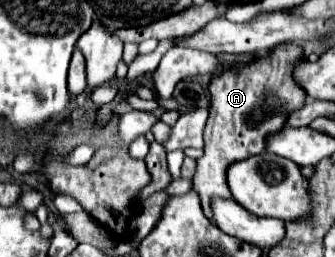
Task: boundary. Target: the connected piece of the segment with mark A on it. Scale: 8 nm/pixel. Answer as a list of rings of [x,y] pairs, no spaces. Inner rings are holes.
[[[283,43],[249,63],[235,63],[237,71],[221,71],[211,77],[207,85],[211,107],[205,127],[205,153],[197,159],[197,171],[193,177],[193,189],[201,197],[203,211],[209,219],[213,197],[231,199],[225,177],[227,167],[235,161],[263,153],[267,135],[279,131],[287,123],[287,117],[305,105],[305,89],[293,79],[293,67],[297,67],[301,59],[301,47]]]

